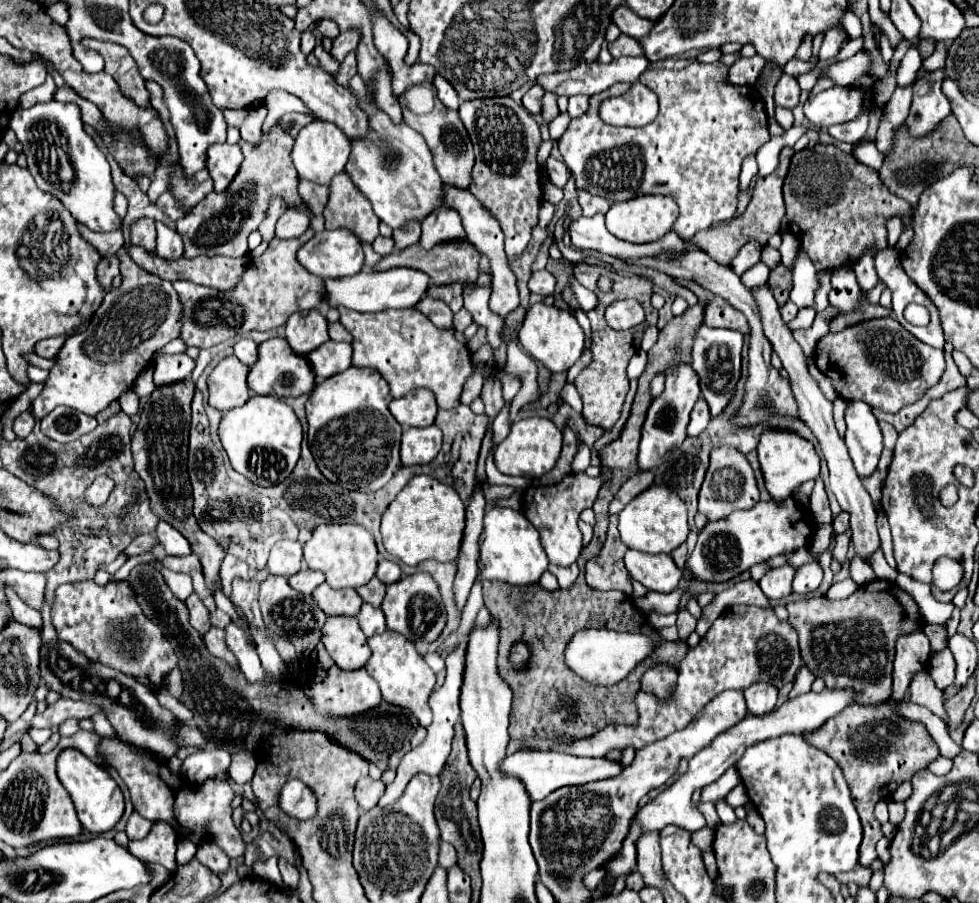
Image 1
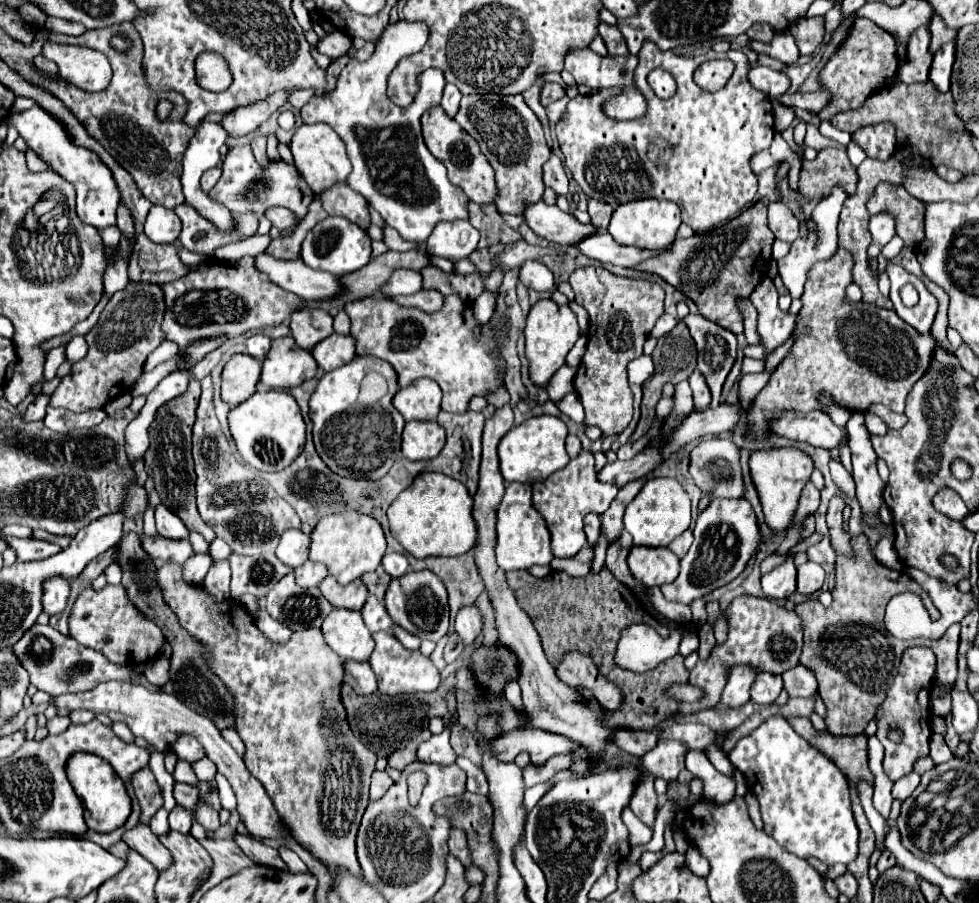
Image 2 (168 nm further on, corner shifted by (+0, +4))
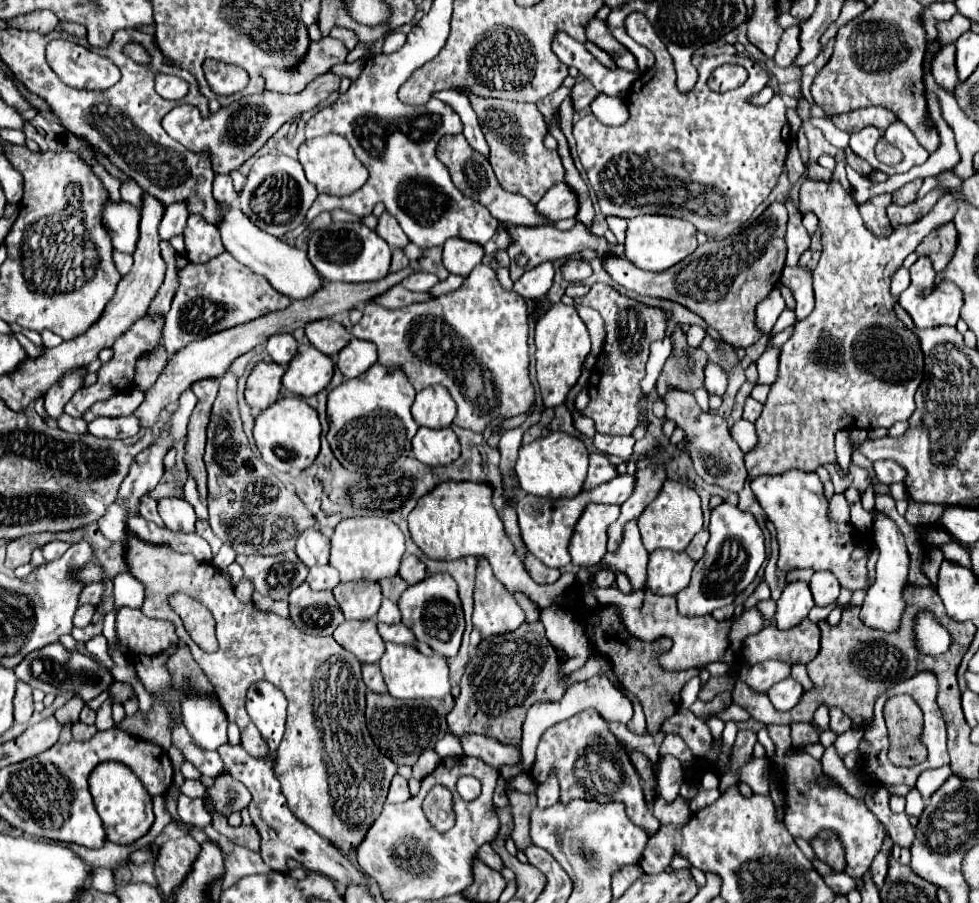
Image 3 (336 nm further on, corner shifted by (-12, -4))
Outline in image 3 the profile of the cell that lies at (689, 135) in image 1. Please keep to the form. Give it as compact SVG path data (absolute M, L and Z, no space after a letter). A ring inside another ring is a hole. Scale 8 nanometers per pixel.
M642 13L628 15L626 31L656 57L654 67L644 71L628 93L628 121L620 127L610 127L594 113L588 113L574 123L578 157L598 197L600 209L604 215L630 213L616 215L624 219L644 213L672 215L690 221L708 239L724 239L751 218L754 209L770 195L784 171L788 153L786 135L790 137L786 105L780 95L766 105L750 103L752 97L766 87L768 71L762 69L758 61L742 55L694 55L692 63L700 79L688 95L678 93L672 57L648 19ZM724 63L740 63L752 71L742 87L722 95L712 93L706 79L712 69ZM668 149L678 149L682 153L682 167L666 163L664 155Z

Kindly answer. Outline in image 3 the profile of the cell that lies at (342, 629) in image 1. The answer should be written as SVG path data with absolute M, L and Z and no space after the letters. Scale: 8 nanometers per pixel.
M376 619L344 621L334 631L334 639L346 651L356 655L360 663L378 663L386 651L384 639L376 627Z

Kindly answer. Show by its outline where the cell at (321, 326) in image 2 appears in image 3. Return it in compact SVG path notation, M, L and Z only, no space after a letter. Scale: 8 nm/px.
M318 319L308 323L306 337L316 349L320 349L328 357L336 355L352 339L352 335L334 319Z

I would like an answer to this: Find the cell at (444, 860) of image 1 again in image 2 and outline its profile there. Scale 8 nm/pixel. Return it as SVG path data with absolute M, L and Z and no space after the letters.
M452 829L452 833L450 833L450 841L448 841L448 847L450 847L450 853L452 853L454 857L458 857L466 867L472 865L470 849L468 849L468 841L466 841L462 829Z

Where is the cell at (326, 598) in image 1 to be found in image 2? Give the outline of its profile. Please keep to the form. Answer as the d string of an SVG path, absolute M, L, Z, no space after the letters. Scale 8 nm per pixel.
M328 575L320 585L324 597L334 605L342 609L354 609L360 611L364 601L368 599L368 589L362 583L362 579L356 579L348 585L340 585L332 575Z

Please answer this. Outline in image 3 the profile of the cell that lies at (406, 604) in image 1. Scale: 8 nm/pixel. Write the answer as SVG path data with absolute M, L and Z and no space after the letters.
M448 573L428 575L424 581L408 587L398 601L402 623L410 627L418 641L430 645L436 653L444 657L454 657L460 649L462 633L464 633L464 613L458 599L458 587Z

